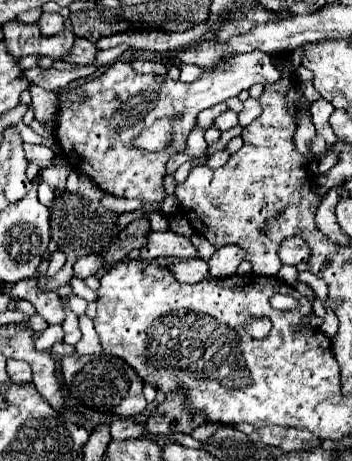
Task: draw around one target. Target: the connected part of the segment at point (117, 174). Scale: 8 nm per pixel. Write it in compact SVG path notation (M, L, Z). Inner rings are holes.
M251 51L251 53L241 53L233 55L229 61L217 63L213 71L203 73L201 79L193 83L183 83L183 81L171 81L161 75L137 75L129 63L115 61L111 63L103 73L97 77L101 79L91 79L87 83L81 83L73 91L63 91L59 93L59 101L63 107L59 107L59 123L55 129L57 141L63 149L63 153L69 157L71 165L79 171L83 171L87 177L91 177L99 189L111 195L123 195L123 197L137 197L147 203L161 205L165 199L163 191L163 177L165 177L165 163L171 155L183 153L187 147L187 135L189 131L197 125L197 115L221 101L227 101L229 97L239 95L243 89L249 89L255 83L275 83L281 73L275 69L275 57L263 51ZM157 119L171 119L173 125L173 139L171 145L163 151L139 151L133 141L135 135L139 135L145 127L153 125Z

